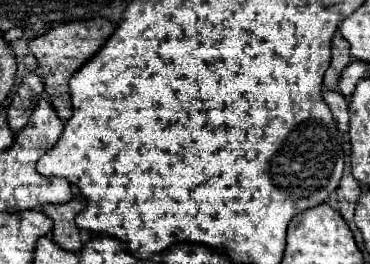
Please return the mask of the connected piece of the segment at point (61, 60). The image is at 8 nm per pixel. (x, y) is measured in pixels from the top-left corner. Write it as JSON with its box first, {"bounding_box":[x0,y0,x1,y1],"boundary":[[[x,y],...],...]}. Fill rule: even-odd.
{"bounding_box":[28,17,114,121],"boundary":[[[100,17],[100,19],[84,19],[84,21],[64,23],[64,25],[50,29],[48,33],[28,41],[30,51],[38,59],[38,71],[42,75],[48,99],[52,101],[52,105],[54,105],[54,109],[62,121],[68,121],[72,117],[72,111],[74,111],[72,101],[70,101],[68,79],[76,73],[76,69],[80,65],[84,65],[106,43],[106,39],[112,35],[112,31],[114,31],[112,23],[104,17]]]}

